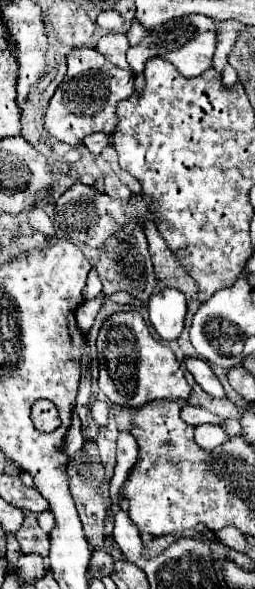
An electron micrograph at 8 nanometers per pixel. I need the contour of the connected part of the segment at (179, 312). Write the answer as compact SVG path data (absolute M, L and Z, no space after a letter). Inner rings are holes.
M177 288L157 290L149 302L149 320L163 340L177 340L185 324L185 296Z

